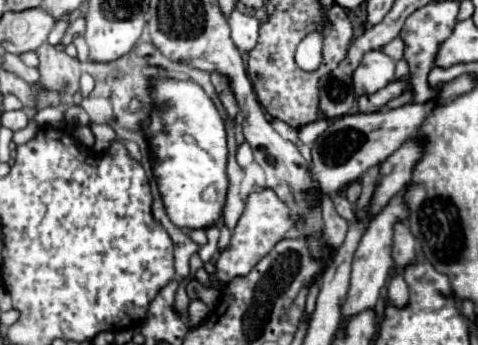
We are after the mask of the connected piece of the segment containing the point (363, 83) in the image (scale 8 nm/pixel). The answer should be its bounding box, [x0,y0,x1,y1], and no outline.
[354,51,396,95]

